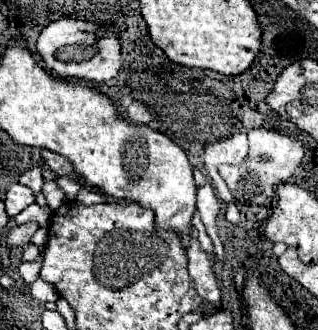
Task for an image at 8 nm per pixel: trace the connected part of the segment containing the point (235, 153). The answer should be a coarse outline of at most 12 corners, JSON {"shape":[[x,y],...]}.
{"shape":[[237,132],[205,148],[205,170],[217,196],[233,196],[219,176],[221,164],[239,164],[247,156],[247,134]]}

